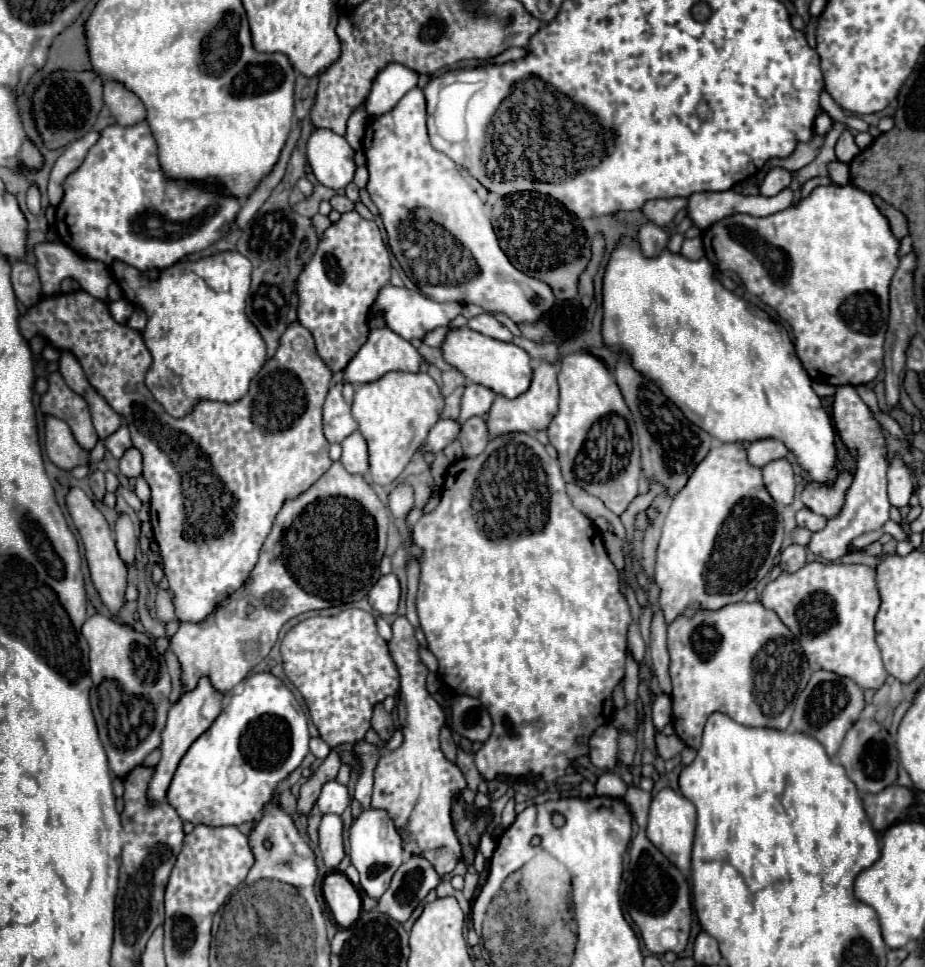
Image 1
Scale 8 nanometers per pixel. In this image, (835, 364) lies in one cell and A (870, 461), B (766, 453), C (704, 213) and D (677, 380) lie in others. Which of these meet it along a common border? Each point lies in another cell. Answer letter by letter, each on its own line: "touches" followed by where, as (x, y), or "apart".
A: touches (846, 384)
B: apart
C: touches (751, 215)
D: touches (796, 351)

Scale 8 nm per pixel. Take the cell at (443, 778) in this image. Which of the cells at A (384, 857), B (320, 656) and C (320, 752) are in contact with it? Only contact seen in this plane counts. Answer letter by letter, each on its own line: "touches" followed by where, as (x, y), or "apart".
A: touches (392, 820)
B: touches (396, 668)
C: apart

